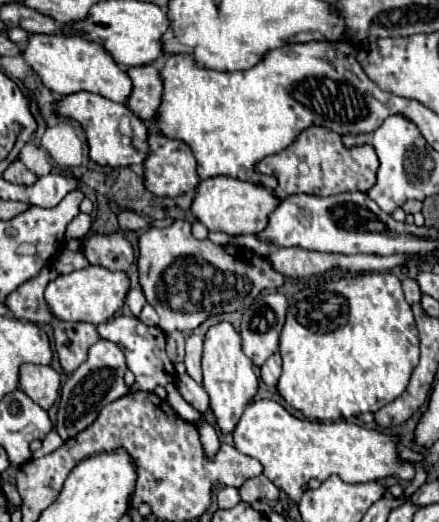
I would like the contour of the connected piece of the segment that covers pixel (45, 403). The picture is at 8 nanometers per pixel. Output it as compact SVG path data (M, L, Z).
M22 364L20 390L28 394L40 408L48 410L56 402L60 392L60 374L52 366Z

